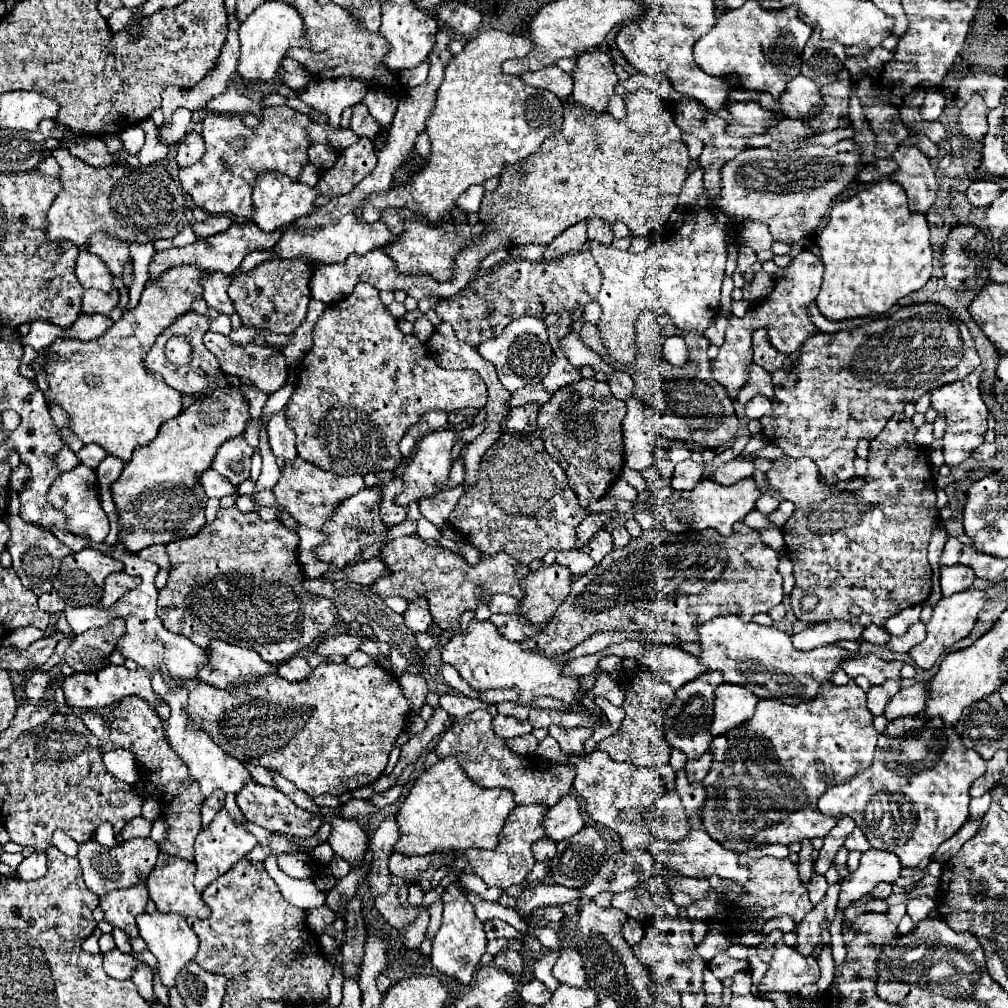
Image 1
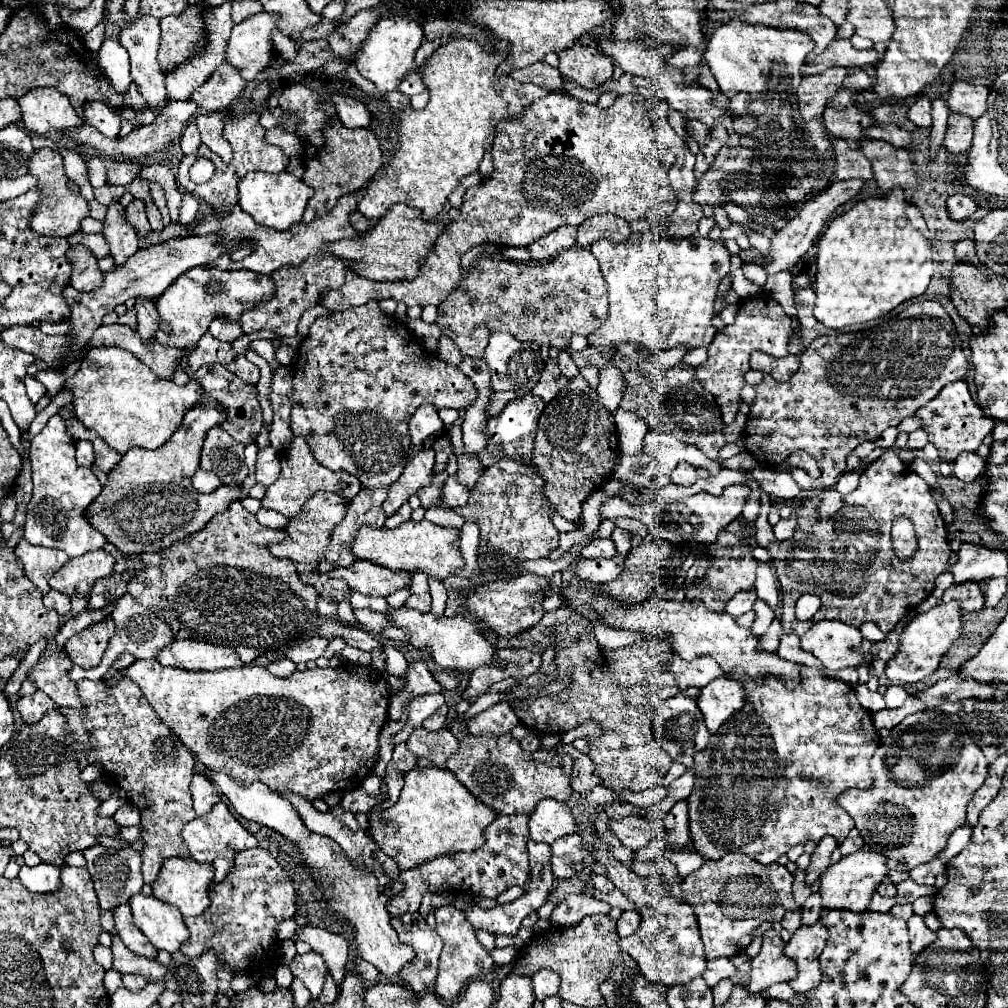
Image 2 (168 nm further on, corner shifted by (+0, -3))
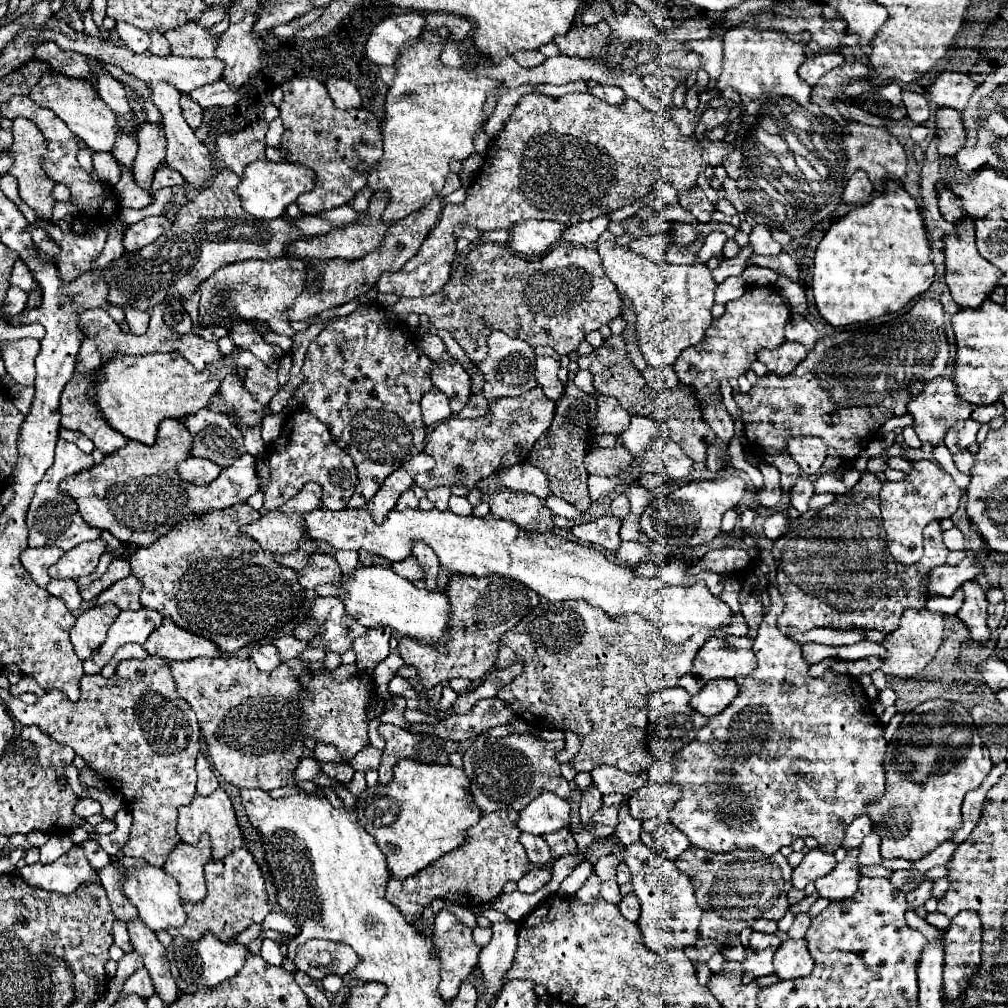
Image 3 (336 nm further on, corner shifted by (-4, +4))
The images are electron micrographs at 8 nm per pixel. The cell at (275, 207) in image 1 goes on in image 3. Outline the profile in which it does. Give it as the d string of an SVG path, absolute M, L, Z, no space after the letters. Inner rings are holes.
M253 161L247 165L241 183L237 185L237 193L243 201L243 207L249 215L257 219L277 219L283 217L285 209L297 201L299 195L309 193L315 183L313 171L301 167L297 163L275 163L275 161Z

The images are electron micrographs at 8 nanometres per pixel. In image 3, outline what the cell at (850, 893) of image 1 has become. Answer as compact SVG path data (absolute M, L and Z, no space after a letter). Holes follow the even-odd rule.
M853 849L847 853L847 857L835 865L835 869L817 879L815 887L821 897L827 899L849 899L857 893L857 883L861 879L859 873L859 849Z

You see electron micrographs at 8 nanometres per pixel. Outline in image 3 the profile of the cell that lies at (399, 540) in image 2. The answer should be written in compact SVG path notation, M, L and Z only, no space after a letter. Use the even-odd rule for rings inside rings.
M317 509L305 515L305 527L311 539L325 539L337 549L363 549L389 561L407 559L413 543L423 541L437 553L441 567L451 573L477 577L497 573L527 585L549 601L585 599L587 603L601 607L611 619L637 613L643 615L643 619L649 619L671 643L685 643L697 631L713 631L715 637L725 641L725 627L733 619L729 605L713 597L703 581L691 587L673 587L657 577L637 577L629 567L609 561L593 547L563 541L557 535L525 533L515 523L503 519L461 517L449 509L407 509L403 513L391 511L383 523L377 523L367 509Z

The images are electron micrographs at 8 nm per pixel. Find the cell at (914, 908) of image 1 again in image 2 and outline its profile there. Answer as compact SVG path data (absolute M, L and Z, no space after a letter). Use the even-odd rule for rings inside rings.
M911 916L911 918L907 920L907 926L909 926L909 948L911 948L911 952L913 952L915 956L917 956L921 950L929 948L929 946L937 940L935 932L931 932L931 930L925 926L923 916Z

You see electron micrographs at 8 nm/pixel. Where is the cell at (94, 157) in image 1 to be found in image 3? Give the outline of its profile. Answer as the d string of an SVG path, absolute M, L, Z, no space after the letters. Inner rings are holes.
M161 163L155 172L152 185L151 185L151 196L156 193L161 187L177 187L177 185L183 185L183 177L171 169L167 163Z

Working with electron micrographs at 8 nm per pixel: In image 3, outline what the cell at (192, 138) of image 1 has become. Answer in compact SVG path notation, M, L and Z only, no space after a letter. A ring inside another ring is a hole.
M185 93L181 95L181 109L183 109L183 113L185 113L185 121L187 121L189 127L195 131L195 129L201 125L201 121L203 121L203 109L201 109L195 101L191 101Z

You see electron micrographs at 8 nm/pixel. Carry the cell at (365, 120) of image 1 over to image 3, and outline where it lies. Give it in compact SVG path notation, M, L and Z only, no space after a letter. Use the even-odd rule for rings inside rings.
M331 77L327 79L327 89L329 89L329 95L333 99L333 103L339 107L339 109L361 109L361 95L359 91L355 89L355 85L351 85L349 81L345 79L339 79L339 77Z

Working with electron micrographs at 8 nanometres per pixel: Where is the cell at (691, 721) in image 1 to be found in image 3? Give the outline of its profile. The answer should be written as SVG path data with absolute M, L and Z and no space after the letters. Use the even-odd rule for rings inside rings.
M671 687L671 689L655 691L649 695L649 719L647 719L649 743L647 747L649 751L653 751L653 755L659 761L673 761L675 753L681 751L681 747L689 745L695 739L695 735L701 731L701 727L705 727L705 723L709 721L701 713L693 711L693 707L689 707L689 699L691 695L683 687Z

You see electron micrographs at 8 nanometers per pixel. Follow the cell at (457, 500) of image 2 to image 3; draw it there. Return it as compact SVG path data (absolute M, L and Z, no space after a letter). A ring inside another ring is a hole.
M451 495L449 499L449 509L457 515L469 515L471 513L471 503L467 501L467 497L457 497L457 495Z

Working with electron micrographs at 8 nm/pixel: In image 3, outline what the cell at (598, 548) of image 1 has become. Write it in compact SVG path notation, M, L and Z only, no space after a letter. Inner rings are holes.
M599 517L595 521L575 525L571 533L583 545L601 547L601 549L607 549L613 553L619 549L619 543L621 543L619 529L621 529L621 521L617 517Z

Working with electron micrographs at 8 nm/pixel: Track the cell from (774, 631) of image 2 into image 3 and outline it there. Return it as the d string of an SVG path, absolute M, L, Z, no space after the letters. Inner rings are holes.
M769 585L769 593L771 593L771 609L763 617L757 637L753 641L753 653L757 657L757 668L751 675L735 679L739 683L737 699L733 699L733 703L721 715L709 719L709 723L701 729L697 739L693 739L693 743L689 743L687 747L683 747L677 753L677 757L675 757L677 773L671 779L671 783L679 783L683 787L683 797L673 805L673 809L669 809L667 819L689 837L691 845L695 845L699 849L715 851L715 853L729 853L729 851L735 851L735 849L753 849L753 851L761 851L765 855L773 855L781 847L791 845L799 837L803 837L803 839L805 837L815 837L817 843L821 847L825 847L827 851L837 851L841 847L841 843L843 843L845 829L851 825L851 821L867 813L865 803L879 799L881 793L885 791L883 759L885 759L887 741L883 737L883 725L881 725L879 717L873 713L871 699L867 697L867 693L861 687L859 679L853 679L849 675L833 675L829 679L825 679L825 677L813 679L813 677L807 675L809 663L803 657L801 645L785 636L776 624L777 617L781 615L781 611L784 609L783 599L781 599L781 595L779 595L775 585Z

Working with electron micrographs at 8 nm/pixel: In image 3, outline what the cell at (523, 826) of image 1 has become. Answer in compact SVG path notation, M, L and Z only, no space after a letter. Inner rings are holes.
M509 809L483 813L481 821L467 831L467 839L461 847L449 851L407 879L391 877L387 883L387 901L401 909L409 923L413 923L415 915L419 915L433 899L447 899L463 907L491 903L501 895L507 881L519 881L529 871L527 851L519 841L521 831L515 827L517 815L517 811Z

